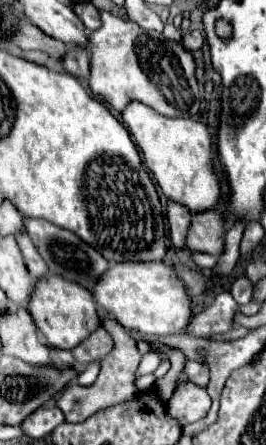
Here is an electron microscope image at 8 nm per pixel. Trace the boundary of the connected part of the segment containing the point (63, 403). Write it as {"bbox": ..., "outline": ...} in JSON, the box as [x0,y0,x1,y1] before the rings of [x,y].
{"bbox":[57,319,141,423],"outline":[[[103,319],[103,327],[111,333],[113,341],[115,341],[115,349],[101,361],[101,373],[97,377],[97,381],[91,387],[81,387],[77,383],[73,383],[71,387],[67,387],[63,391],[63,395],[57,399],[57,407],[63,411],[65,421],[67,423],[83,423],[87,417],[91,417],[95,411],[105,409],[107,405],[115,405],[130,401],[137,397],[139,393],[134,383],[135,371],[137,365],[141,361],[141,353],[137,351],[137,343],[129,337],[129,333],[113,319]]]}

